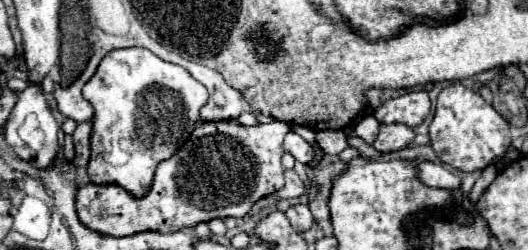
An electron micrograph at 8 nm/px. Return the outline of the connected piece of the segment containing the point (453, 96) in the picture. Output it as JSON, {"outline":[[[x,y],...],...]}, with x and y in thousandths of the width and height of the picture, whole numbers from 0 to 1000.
{"outline":[[[860,328],[830,376],[826,448],[814,496],[814,576],[841,656],[864,664],[879,688],[898,688],[958,616],[966,584],[966,496],[928,416],[920,416],[905,368]]]}

